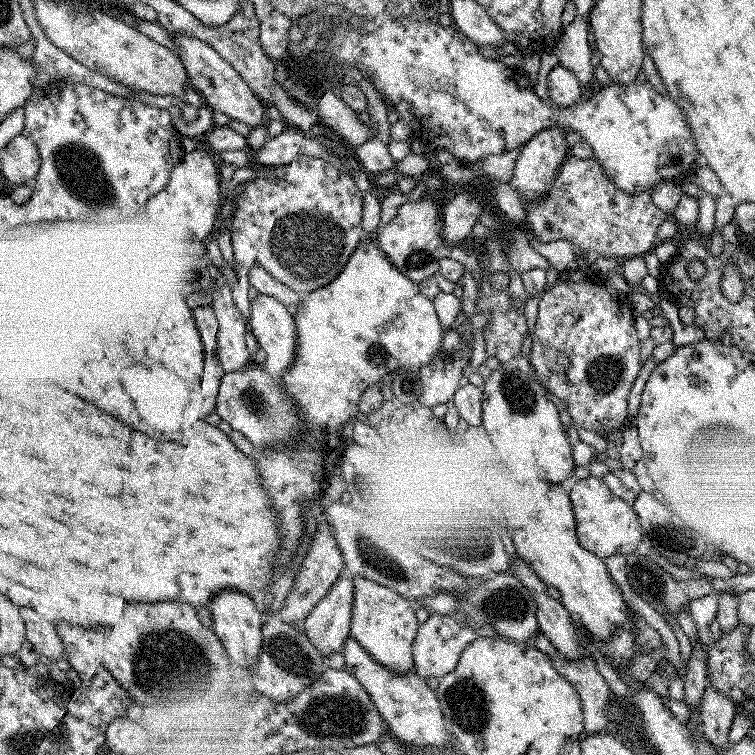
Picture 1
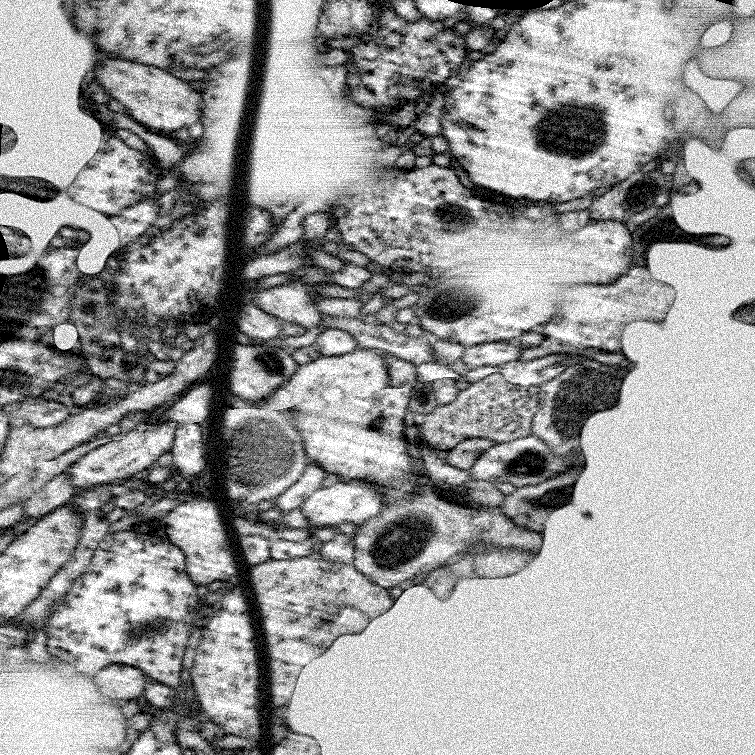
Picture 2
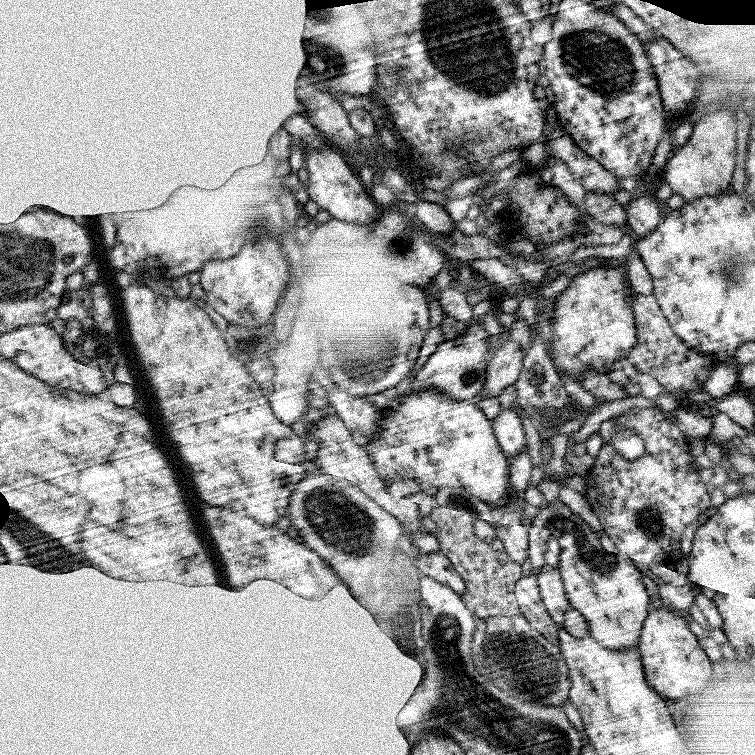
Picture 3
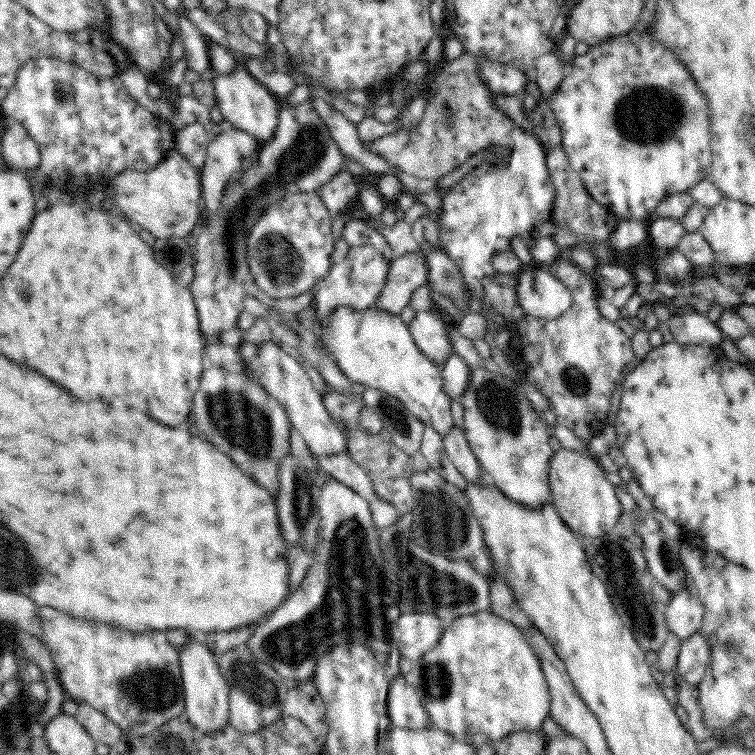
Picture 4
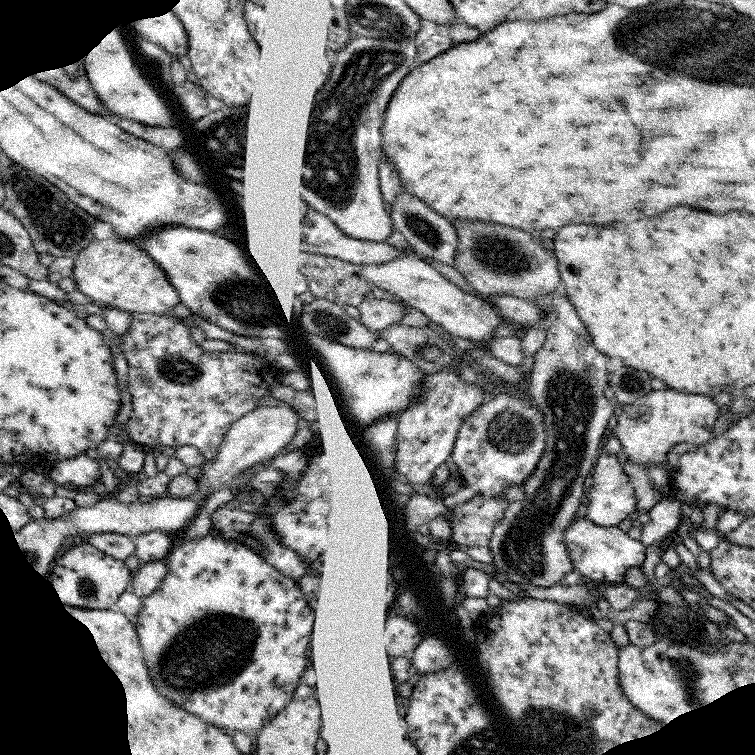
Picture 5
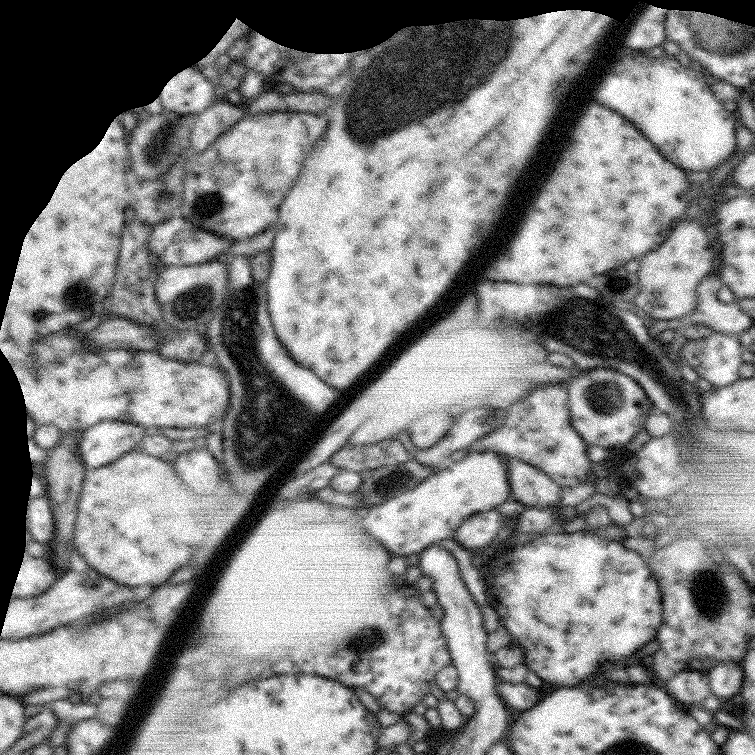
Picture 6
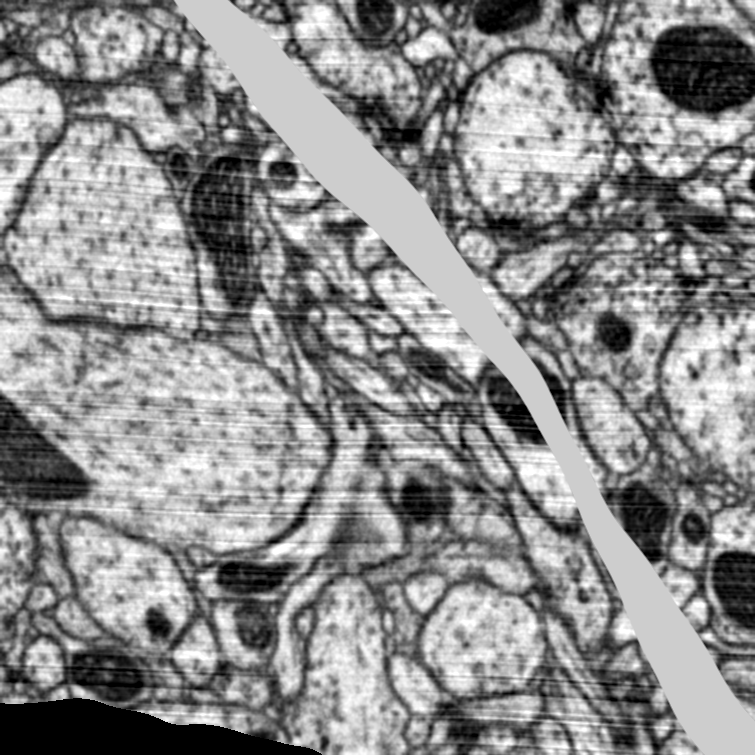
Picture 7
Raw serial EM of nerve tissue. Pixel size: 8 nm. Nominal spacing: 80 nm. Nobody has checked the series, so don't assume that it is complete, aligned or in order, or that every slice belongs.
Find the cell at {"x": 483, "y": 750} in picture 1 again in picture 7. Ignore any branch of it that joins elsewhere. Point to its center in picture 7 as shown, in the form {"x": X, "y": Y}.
{"x": 479, "y": 644}

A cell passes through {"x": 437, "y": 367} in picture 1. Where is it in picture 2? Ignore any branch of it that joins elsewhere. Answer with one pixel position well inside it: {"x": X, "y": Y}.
{"x": 402, "y": 375}

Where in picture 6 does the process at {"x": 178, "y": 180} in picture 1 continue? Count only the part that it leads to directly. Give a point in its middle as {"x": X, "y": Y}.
{"x": 668, "y": 277}

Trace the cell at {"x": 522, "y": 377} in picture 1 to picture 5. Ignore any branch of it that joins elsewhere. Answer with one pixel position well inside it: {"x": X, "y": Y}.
{"x": 245, "y": 293}

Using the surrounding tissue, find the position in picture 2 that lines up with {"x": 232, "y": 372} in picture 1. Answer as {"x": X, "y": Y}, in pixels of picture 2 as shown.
{"x": 357, "y": 564}

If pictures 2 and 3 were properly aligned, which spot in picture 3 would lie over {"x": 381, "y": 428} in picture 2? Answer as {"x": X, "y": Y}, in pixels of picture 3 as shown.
{"x": 413, "y": 466}

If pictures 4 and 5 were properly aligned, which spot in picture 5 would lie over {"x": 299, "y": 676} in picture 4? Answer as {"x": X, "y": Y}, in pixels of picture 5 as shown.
{"x": 347, "y": 51}

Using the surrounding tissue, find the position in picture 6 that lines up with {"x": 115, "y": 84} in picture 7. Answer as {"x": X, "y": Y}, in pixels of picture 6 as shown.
{"x": 711, "y": 230}

